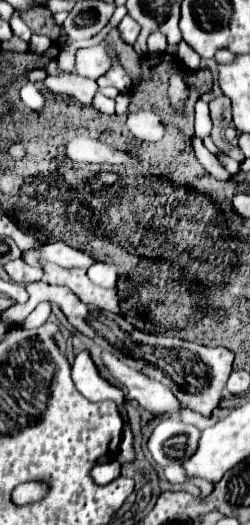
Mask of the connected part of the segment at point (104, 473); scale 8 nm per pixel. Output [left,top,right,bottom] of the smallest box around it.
[90,460,120,485]

